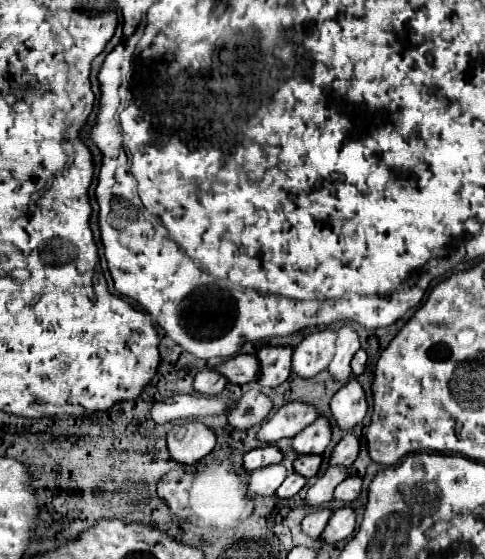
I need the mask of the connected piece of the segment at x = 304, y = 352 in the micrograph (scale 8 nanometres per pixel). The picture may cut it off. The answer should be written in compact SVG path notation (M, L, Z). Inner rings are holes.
M330 329L306 335L292 353L292 373L306 379L324 371L334 355L334 335Z

